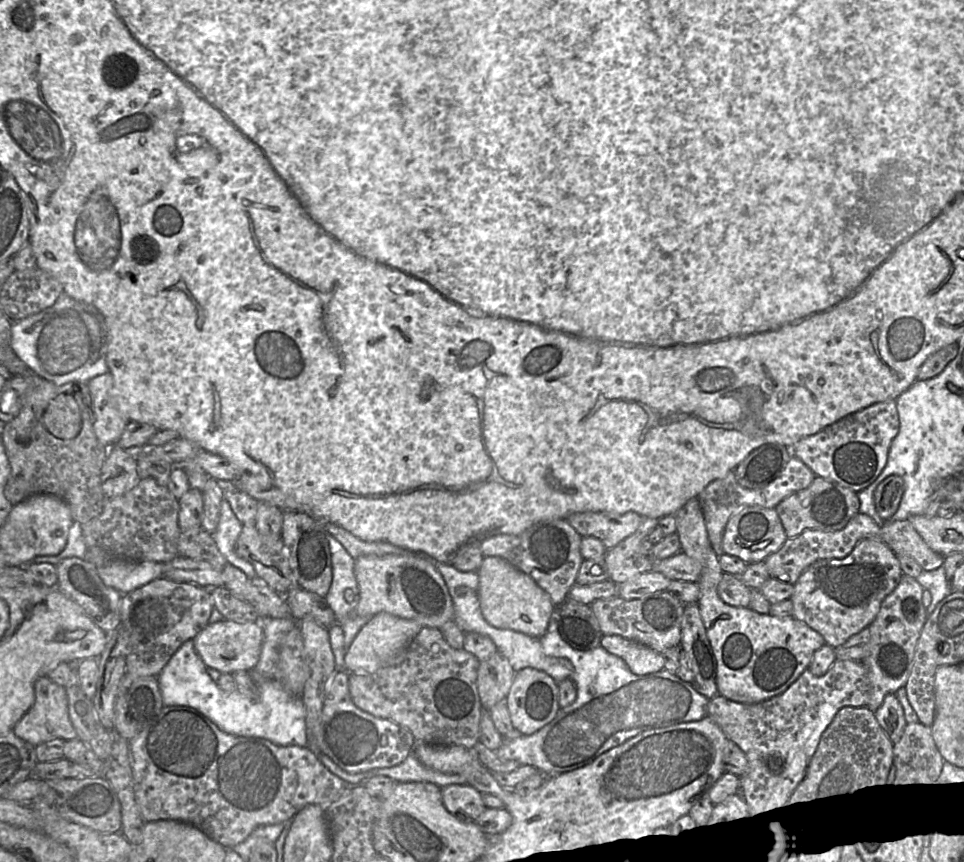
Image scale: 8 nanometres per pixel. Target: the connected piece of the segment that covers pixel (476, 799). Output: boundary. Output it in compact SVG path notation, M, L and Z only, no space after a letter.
M452 784L441 788L441 798L449 813L472 822L486 809L481 793L468 784Z

